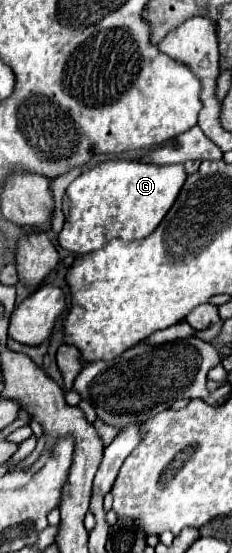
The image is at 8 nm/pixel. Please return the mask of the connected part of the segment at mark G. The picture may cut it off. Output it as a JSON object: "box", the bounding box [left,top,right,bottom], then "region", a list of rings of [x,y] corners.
{"box":[59,160,187,254],"region":[[[107,160],[75,178],[63,196],[65,226],[59,234],[61,248],[73,254],[89,254],[111,238],[147,238],[173,206],[187,172],[183,164],[151,164],[139,160]]]}

